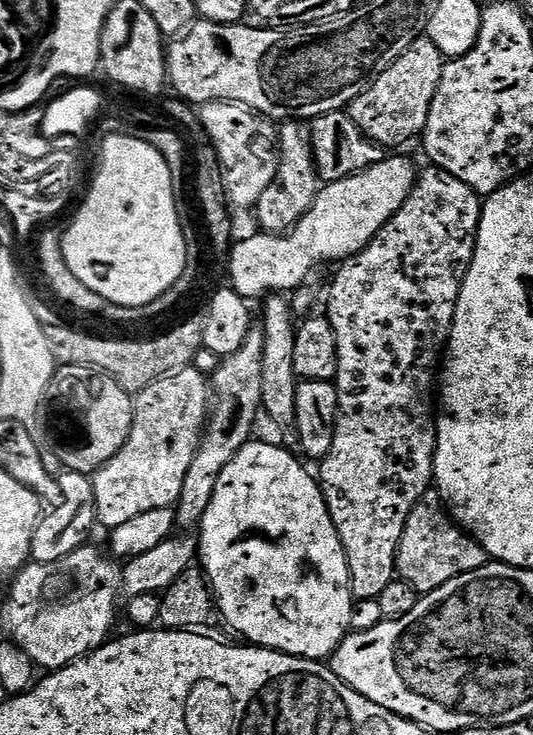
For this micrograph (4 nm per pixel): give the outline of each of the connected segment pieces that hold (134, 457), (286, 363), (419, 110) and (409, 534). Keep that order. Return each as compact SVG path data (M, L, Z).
M184 368L146 386L135 397L132 435L122 450L92 476L96 523L101 529L122 526L130 518L146 514L146 510L171 508L180 499L186 470L190 470L190 462L200 449L210 417L210 384L198 369Z
M272 294L263 301L264 304L264 345L262 346L262 412L274 427L280 431L279 443L289 450L296 450L300 447L298 436L298 390L296 385L298 377L294 370L294 342L296 341L297 321L292 321L292 308L288 305L289 297L284 294Z
M426 34L419 36L363 94L352 100L346 109L348 116L373 144L381 144L385 150L399 149L399 144L423 133L445 63L446 58L432 39Z
M429 490L414 506L414 510L410 510L410 518L406 518L402 542L396 555L396 570L399 579L423 594L438 590L438 586L446 586L450 578L458 578L483 568L489 560L486 549L452 519L440 499L440 493Z

